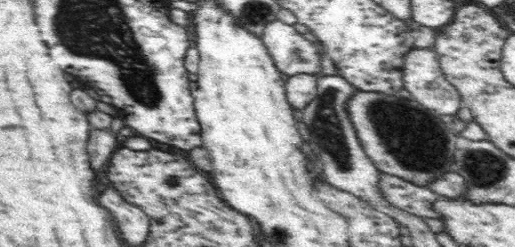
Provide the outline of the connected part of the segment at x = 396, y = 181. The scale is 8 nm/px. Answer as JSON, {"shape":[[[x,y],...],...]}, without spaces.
{"shape":[[[379,171],[379,188],[389,203],[403,211],[422,218],[440,217],[436,211],[433,211],[432,203],[436,199],[445,197],[433,192],[427,186],[415,185],[395,175]]]}

